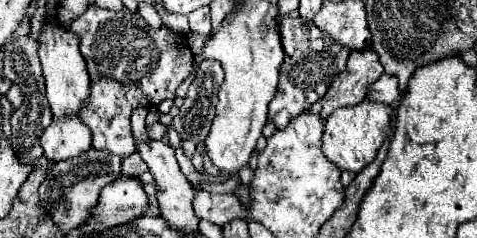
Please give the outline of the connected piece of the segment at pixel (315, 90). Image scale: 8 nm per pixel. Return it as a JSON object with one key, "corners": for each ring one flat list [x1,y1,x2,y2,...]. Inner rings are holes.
{"corners":[[301,17,279,19,279,35,281,35,285,59,279,71,277,95,269,103,267,115,277,129,283,129,295,115,307,111,315,101,319,101,327,93,333,79,345,69,349,51,333,43,333,39,327,33,319,31,315,23,301,23]]}

